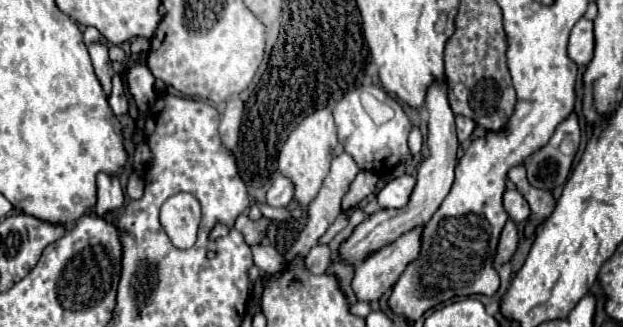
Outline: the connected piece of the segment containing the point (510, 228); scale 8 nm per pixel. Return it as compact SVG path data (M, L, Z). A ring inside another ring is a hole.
M512 220L506 222L502 234L500 234L500 240L498 240L498 248L496 248L496 258L494 258L494 264L500 266L500 264L506 264L510 262L510 258L514 256L516 252L516 246L520 242L520 234L516 230L516 224Z

